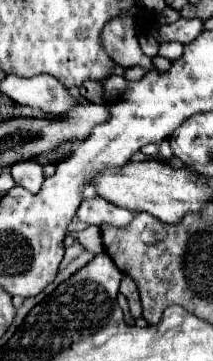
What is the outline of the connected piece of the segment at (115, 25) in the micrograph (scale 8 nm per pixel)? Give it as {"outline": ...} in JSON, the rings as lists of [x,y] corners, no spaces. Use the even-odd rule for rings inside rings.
{"outline":[[[115,17],[103,27],[103,49],[121,67],[143,67],[155,69],[151,59],[141,51],[137,41],[139,29],[135,29],[135,17]]]}

